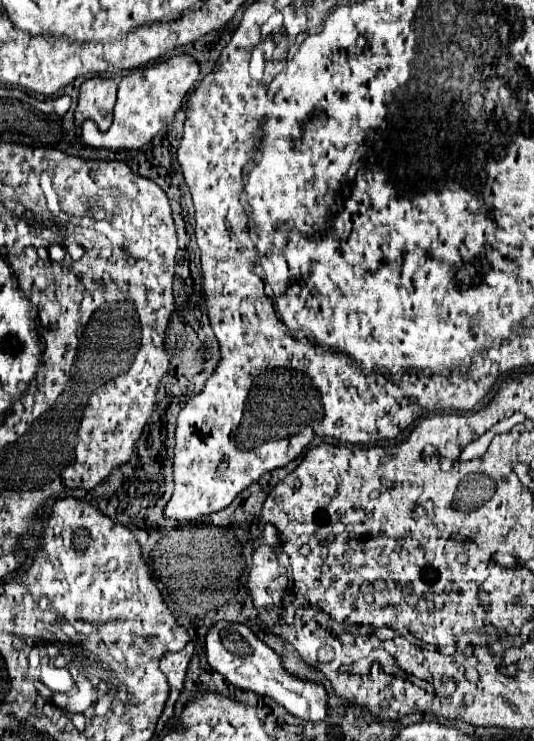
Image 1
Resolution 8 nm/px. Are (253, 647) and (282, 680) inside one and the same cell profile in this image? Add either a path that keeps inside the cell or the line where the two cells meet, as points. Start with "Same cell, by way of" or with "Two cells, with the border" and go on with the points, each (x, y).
Same cell, by way of (271, 660)

